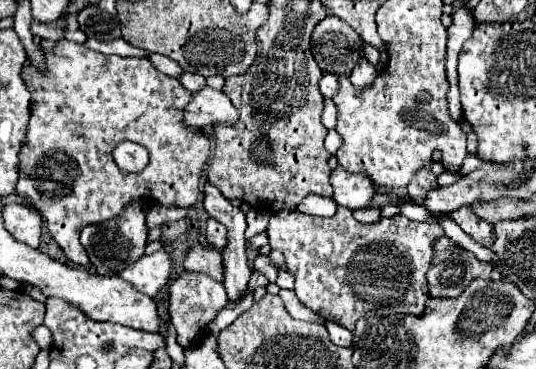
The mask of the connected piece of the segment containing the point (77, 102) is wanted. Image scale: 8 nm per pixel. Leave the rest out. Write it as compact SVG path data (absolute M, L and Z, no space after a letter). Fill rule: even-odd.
M60 39L52 49L42 49L44 51L44 57L46 57L46 69L40 71L30 59L24 61L22 65L22 79L28 87L28 91L32 93L32 99L30 99L30 121L28 121L28 127L26 127L26 139L18 151L18 159L20 159L20 165L18 165L18 183L16 183L16 193L22 193L26 197L26 201L36 209L40 211L40 215L44 217L48 229L50 229L50 235L54 237L54 241L60 245L60 249L64 251L64 255L76 263L76 265L86 265L86 251L84 247L80 245L80 231L90 225L90 223L98 223L98 221L106 221L106 219L112 219L114 215L118 215L130 201L152 201L152 203L160 203L160 205L166 205L166 207L192 207L200 195L198 187L200 187L200 175L208 163L208 155L210 155L210 141L204 133L200 133L198 129L192 129L188 125L184 125L184 107L190 99L190 91L184 89L180 85L178 79L174 77L168 77L168 75L162 75L160 71L156 71L152 67L152 63L148 63L148 59L144 57L118 57L118 55L102 55L98 51L92 51L92 49L86 49L84 45L80 43L72 43L72 41L66 41L66 39ZM120 141L134 141L134 143L140 143L148 149L148 155L150 155L150 161L146 165L144 171L140 173L124 173L118 169L118 165L114 163L112 159L112 151L114 147L120 143Z

